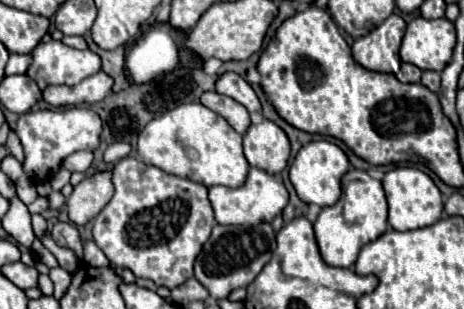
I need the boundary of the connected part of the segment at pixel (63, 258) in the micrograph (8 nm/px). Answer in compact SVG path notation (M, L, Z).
M46 232L44 236L40 236L38 238L54 256L56 256L56 260L58 260L58 264L64 268L64 270L68 270L68 272L74 272L76 268L78 268L78 258L74 256L74 252L70 252L70 250L66 250L66 248L60 248L58 244L54 244L54 240L50 238L50 232Z

